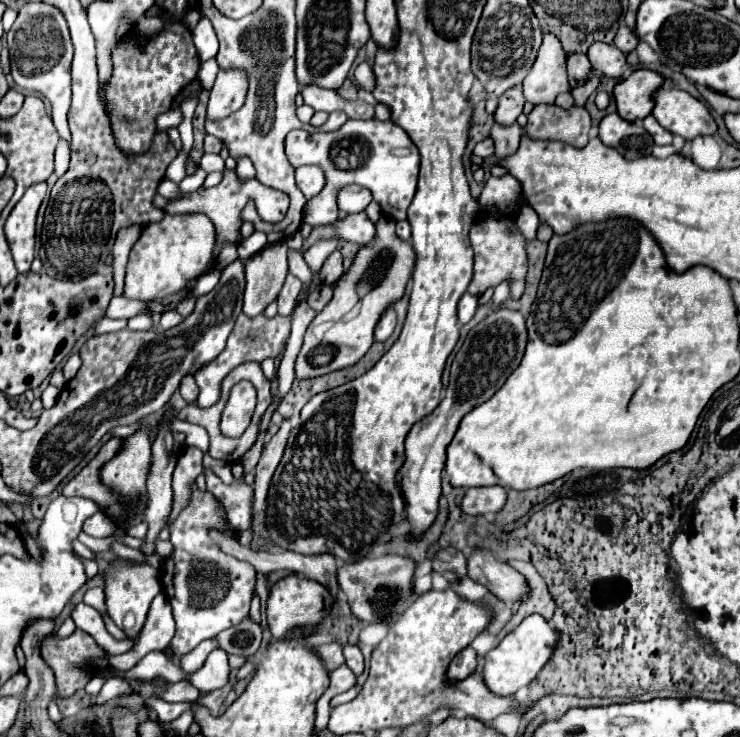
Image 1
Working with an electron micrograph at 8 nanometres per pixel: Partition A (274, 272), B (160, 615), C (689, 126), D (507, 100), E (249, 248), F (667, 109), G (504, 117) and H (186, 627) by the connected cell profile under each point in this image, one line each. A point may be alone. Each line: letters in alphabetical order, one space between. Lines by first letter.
A
B
C F
D G
E
H

